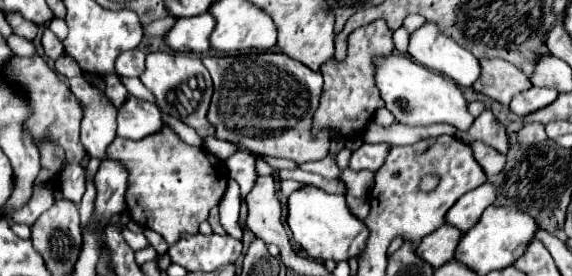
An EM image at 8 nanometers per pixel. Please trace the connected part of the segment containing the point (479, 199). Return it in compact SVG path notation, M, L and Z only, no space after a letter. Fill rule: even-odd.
M485 183L469 193L465 193L445 215L449 225L455 225L459 231L469 231L481 217L481 213L495 201L495 187Z

